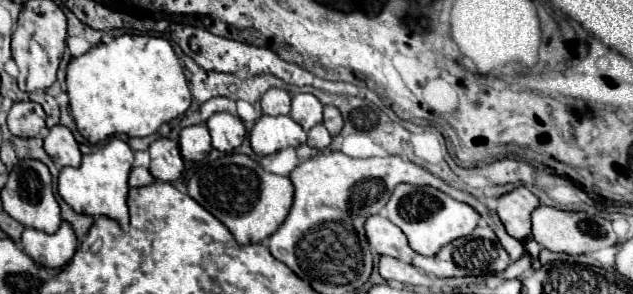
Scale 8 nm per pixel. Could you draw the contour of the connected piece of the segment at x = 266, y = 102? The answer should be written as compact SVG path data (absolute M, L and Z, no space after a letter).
M269 89L261 99L261 109L265 115L289 115L291 95L285 89Z

